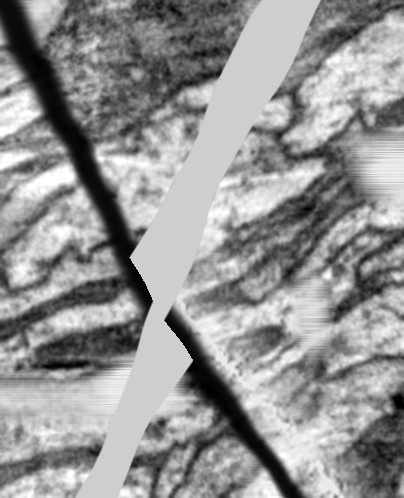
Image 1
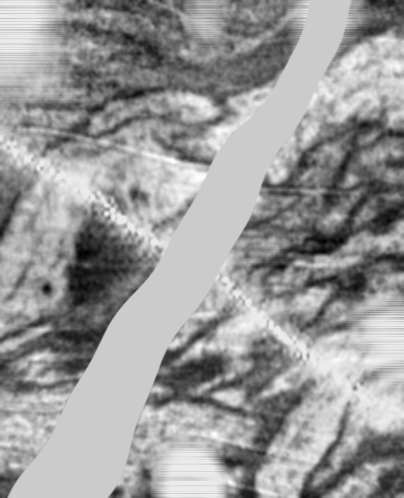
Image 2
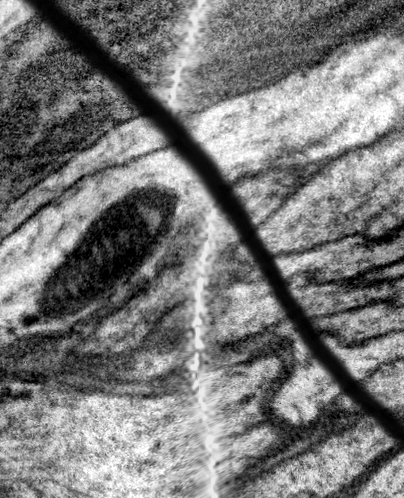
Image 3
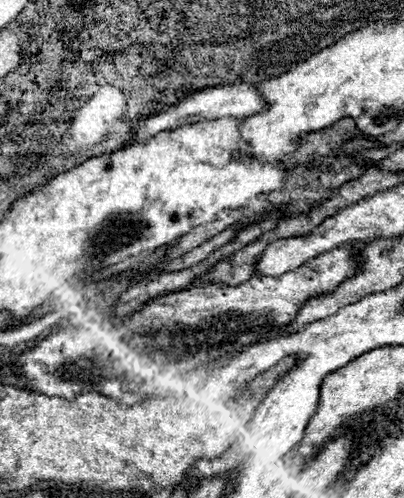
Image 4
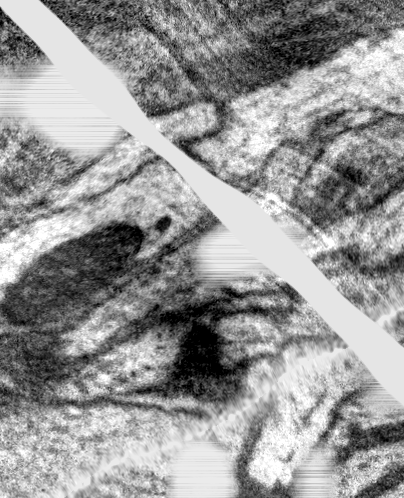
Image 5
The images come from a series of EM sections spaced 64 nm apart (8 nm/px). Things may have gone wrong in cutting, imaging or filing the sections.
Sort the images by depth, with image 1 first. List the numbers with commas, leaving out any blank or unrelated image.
1, 4, 2, 5, 3

